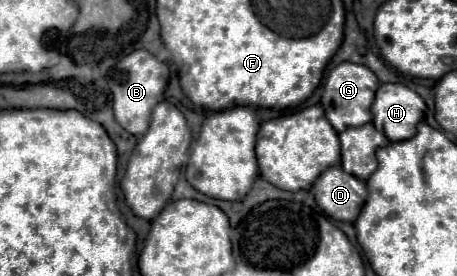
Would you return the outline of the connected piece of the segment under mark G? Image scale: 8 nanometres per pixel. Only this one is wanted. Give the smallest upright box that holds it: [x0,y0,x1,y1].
[322,61,380,133]

